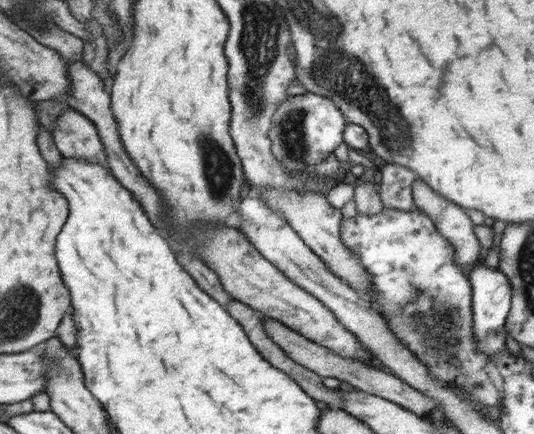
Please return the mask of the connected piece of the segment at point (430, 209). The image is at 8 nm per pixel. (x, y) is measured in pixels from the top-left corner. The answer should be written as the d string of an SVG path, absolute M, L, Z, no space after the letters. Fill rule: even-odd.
M421 179L413 181L412 184L413 202L416 209L421 210L424 214L429 215L431 222L435 224L437 231L441 233L441 236L453 246L453 253L455 262L462 268L463 266L474 266L481 262L479 260L479 253L482 249L479 239L475 234L474 224L470 220L469 215L459 205L456 205L453 201L446 199L439 193L436 193L426 182Z

